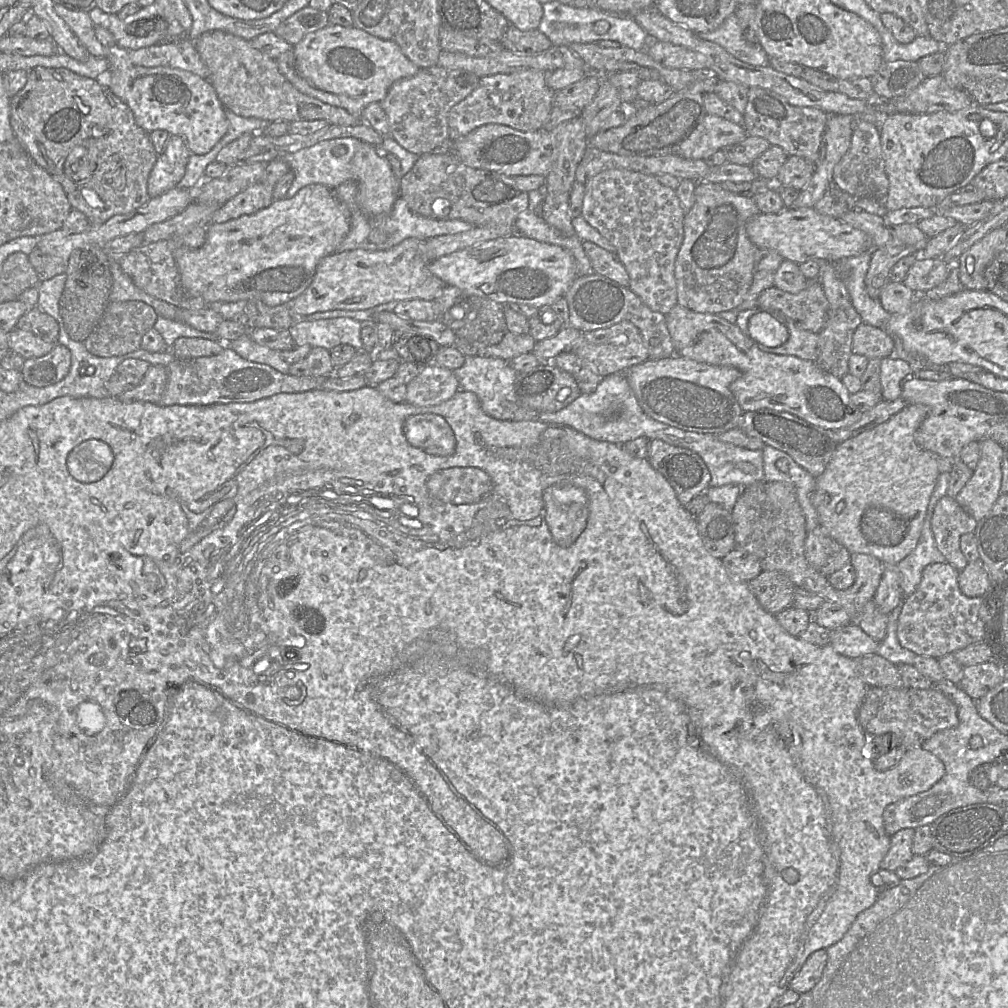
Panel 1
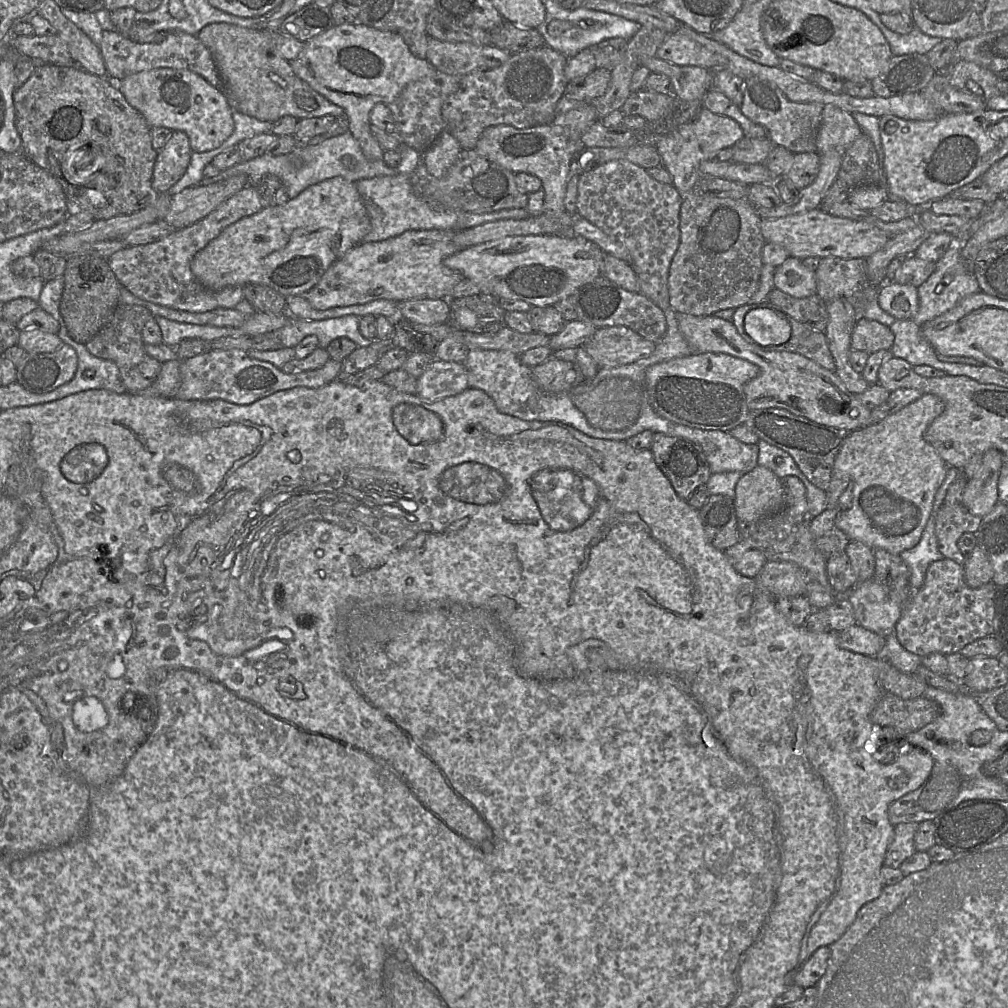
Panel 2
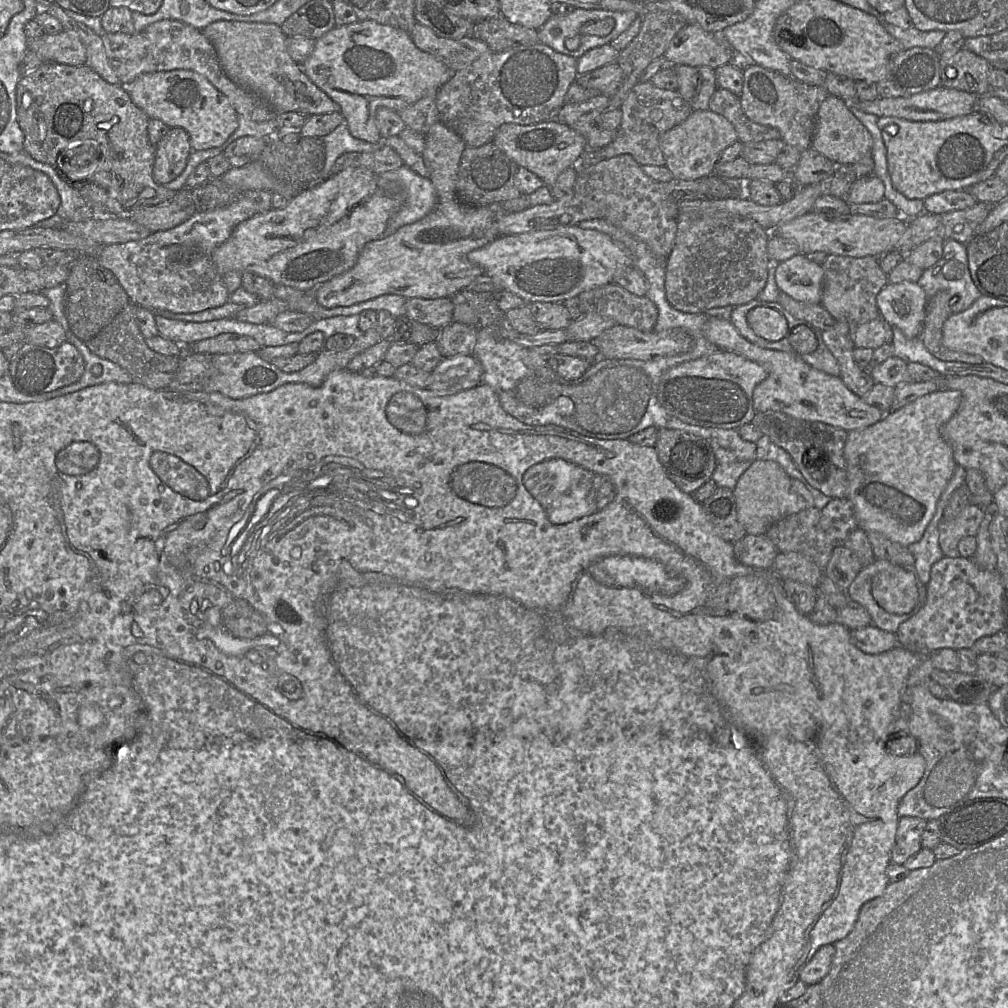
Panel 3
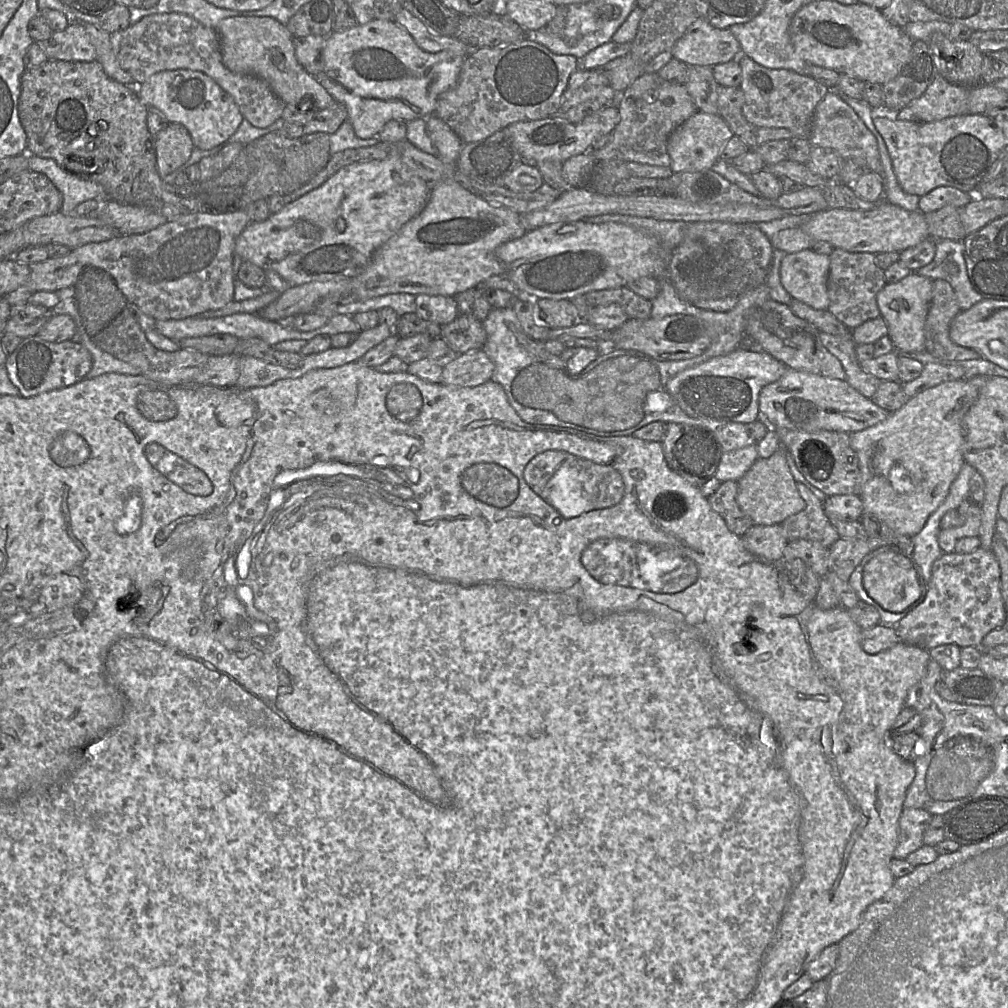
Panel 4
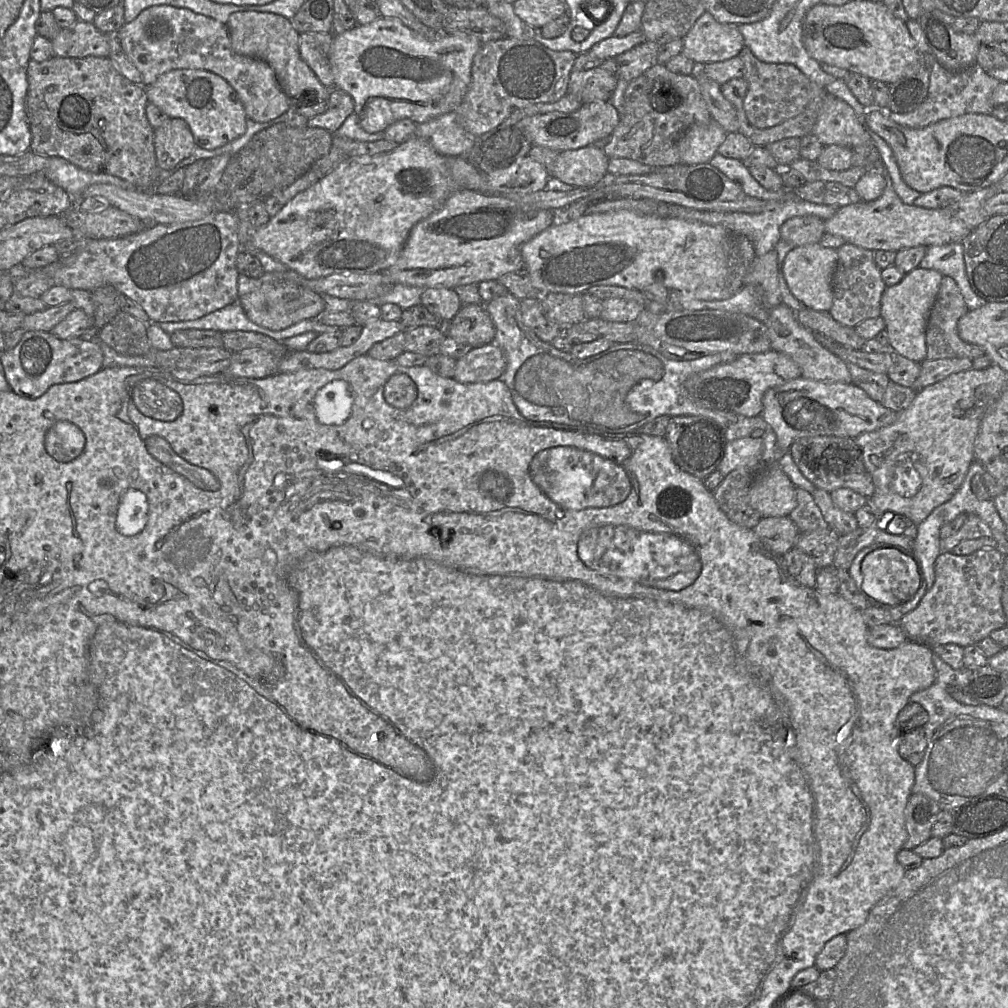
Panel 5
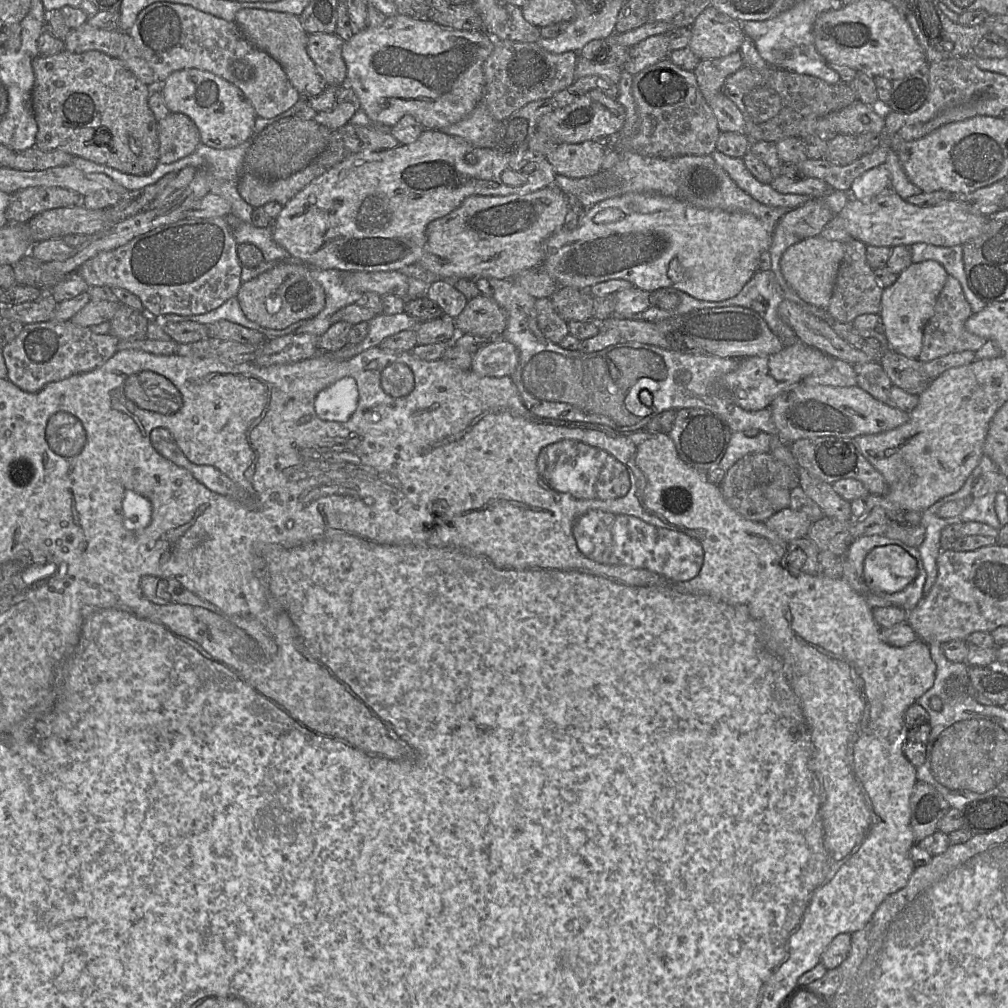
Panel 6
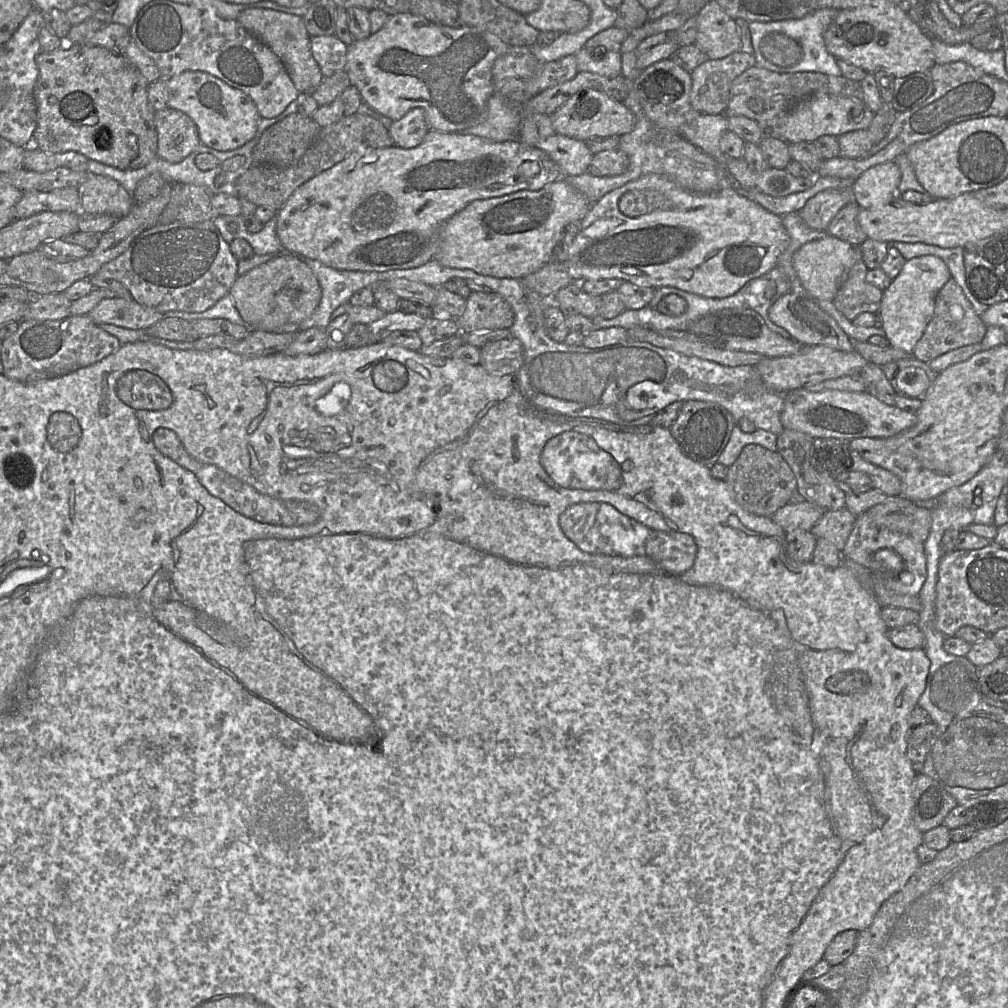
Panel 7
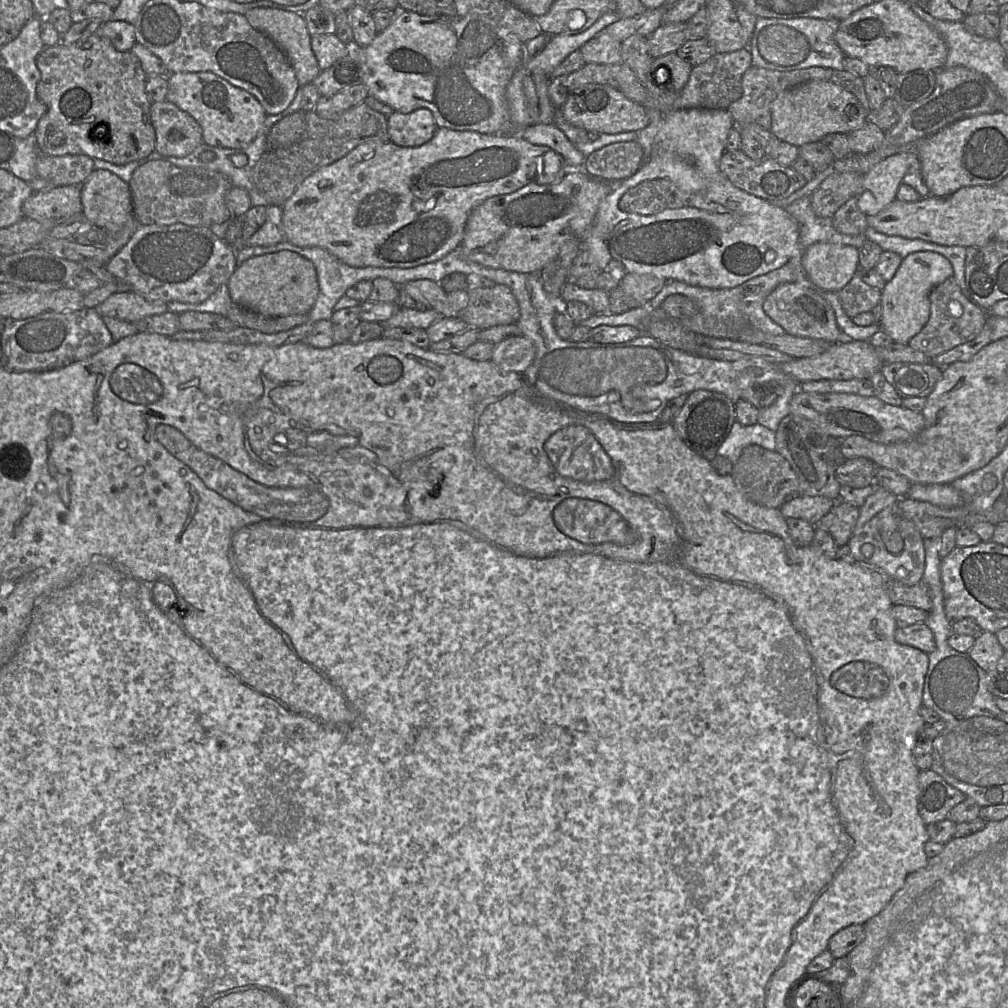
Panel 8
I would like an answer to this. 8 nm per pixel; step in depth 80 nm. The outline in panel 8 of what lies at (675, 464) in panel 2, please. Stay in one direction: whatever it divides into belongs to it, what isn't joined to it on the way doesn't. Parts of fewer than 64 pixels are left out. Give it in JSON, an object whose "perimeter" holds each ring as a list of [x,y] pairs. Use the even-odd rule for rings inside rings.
{"perimeter":[[[700,389],[688,395],[686,403],[672,424],[679,437],[691,450],[711,462],[735,421],[734,402],[722,393]]]}

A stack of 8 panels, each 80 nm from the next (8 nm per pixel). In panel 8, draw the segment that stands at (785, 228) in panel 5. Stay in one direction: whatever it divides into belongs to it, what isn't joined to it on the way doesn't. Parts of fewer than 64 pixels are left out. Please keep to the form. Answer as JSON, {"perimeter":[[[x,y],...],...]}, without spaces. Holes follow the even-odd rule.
{"perimeter":[[[837,172],[827,177],[811,195],[815,215],[832,218],[844,203],[861,192],[863,181],[864,174],[856,172]]]}

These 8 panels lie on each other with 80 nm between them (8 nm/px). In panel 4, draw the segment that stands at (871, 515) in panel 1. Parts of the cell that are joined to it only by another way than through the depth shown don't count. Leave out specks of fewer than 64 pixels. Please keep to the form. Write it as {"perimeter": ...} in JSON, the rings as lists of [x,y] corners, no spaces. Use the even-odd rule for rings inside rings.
{"perimeter":[[[973,376],[973,377],[968,377],[968,378],[963,378],[963,379],[960,379],[960,380],[943,382],[943,383],[941,383],[941,384],[935,386],[935,387],[924,390],[924,391],[920,392],[919,394],[913,396],[900,409],[896,410],[895,412],[890,413],[889,416],[884,421],[882,421],[882,422],[880,422],[880,423],[878,423],[874,426],[871,426],[869,428],[866,428],[864,430],[861,430],[859,432],[848,433],[849,439],[850,439],[850,445],[851,445],[852,449],[855,451],[855,453],[857,454],[858,459],[859,459],[859,468],[860,468],[861,475],[862,475],[862,491],[861,491],[861,494],[860,494],[860,498],[861,498],[862,503],[863,503],[863,512],[864,513],[866,513],[868,515],[875,516],[879,520],[880,523],[884,523],[890,529],[895,531],[896,533],[901,534],[901,535],[905,535],[905,536],[908,536],[908,537],[915,536],[916,534],[918,534],[923,529],[923,527],[924,527],[925,523],[927,522],[927,519],[929,518],[929,516],[939,507],[940,504],[942,504],[942,502],[947,497],[951,484],[956,479],[956,477],[958,476],[958,474],[960,472],[961,467],[965,463],[965,460],[964,460],[964,457],[963,457],[963,452],[962,452],[963,443],[964,443],[963,418],[964,418],[965,414],[968,412],[968,410],[971,408],[971,406],[978,399],[980,387],[984,384],[984,381],[985,381],[984,377],[998,377],[998,376]]]}

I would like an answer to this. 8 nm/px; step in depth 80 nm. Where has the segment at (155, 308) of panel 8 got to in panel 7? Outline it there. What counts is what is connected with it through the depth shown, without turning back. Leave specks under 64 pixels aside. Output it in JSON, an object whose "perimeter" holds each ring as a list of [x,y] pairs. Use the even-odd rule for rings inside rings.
{"perimeter":[[[117,297],[103,298],[87,315],[96,324],[108,323],[144,332],[163,318],[163,314],[147,309],[133,299]]]}

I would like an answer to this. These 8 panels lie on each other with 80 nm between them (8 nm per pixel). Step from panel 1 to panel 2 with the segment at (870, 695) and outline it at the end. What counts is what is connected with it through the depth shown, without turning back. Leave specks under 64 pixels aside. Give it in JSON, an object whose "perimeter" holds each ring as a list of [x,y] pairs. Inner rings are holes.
{"perimeter":[[[884,693],[870,719],[873,724],[894,727],[906,736],[933,722],[940,714],[941,707],[934,700],[921,696],[905,700],[892,693]]]}

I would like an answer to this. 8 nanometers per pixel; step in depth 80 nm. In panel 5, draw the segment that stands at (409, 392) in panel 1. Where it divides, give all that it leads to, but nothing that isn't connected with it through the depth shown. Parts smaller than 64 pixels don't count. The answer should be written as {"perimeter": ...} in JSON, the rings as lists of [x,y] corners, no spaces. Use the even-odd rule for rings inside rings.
{"perimeter":[[[494,342],[473,348],[457,359],[453,378],[460,383],[484,383],[499,379],[507,366],[502,349]]]}

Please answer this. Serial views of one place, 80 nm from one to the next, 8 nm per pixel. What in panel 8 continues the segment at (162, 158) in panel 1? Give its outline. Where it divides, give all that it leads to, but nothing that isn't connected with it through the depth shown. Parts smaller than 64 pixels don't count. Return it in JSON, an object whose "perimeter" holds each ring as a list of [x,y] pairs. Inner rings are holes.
{"perimeter":[[[164,100],[150,106],[156,133],[155,150],[164,156],[184,157],[203,143],[199,123],[174,103]]]}

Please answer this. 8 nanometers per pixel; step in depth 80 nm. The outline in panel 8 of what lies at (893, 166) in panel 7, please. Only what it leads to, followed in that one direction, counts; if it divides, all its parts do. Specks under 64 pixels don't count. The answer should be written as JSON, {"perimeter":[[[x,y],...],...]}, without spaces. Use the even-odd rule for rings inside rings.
{"perimeter":[[[903,151],[873,166],[864,175],[862,190],[857,195],[860,211],[873,216],[897,199],[898,189],[915,158],[913,151]]]}

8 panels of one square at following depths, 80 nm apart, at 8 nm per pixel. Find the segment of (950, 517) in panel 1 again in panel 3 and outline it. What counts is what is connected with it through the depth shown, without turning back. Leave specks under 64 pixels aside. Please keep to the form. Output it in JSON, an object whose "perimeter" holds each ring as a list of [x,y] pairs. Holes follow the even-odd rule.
{"perimeter":[[[974,504],[965,507],[954,519],[941,518],[938,541],[943,555],[959,557],[958,542],[966,536],[976,536],[983,518],[984,510]]]}

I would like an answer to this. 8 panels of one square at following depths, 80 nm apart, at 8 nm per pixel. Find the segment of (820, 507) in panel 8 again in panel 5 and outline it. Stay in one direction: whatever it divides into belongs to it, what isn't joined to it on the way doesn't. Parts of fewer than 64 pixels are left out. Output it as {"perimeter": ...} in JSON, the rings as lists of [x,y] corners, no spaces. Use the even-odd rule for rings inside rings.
{"perimeter":[[[788,516],[762,518],[752,530],[768,550],[780,556],[794,547],[800,535]]]}

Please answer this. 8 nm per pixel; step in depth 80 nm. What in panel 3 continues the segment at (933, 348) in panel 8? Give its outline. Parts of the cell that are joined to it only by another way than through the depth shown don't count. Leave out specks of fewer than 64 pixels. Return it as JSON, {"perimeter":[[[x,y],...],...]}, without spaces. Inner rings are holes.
{"perimeter":[[[944,290],[938,291],[928,301],[921,339],[927,350],[942,361],[981,364],[984,361],[980,356],[950,350],[942,342],[943,325],[948,317],[952,315],[952,306],[957,301],[957,296],[952,296]]]}

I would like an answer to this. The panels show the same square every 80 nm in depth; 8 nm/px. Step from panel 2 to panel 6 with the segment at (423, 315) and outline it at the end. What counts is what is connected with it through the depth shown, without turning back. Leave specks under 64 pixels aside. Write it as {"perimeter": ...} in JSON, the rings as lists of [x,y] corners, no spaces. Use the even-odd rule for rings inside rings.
{"perimeter":[[[437,280],[432,283],[428,287],[425,297],[437,304],[443,312],[443,317],[451,320],[458,317],[468,301],[449,280]]]}

